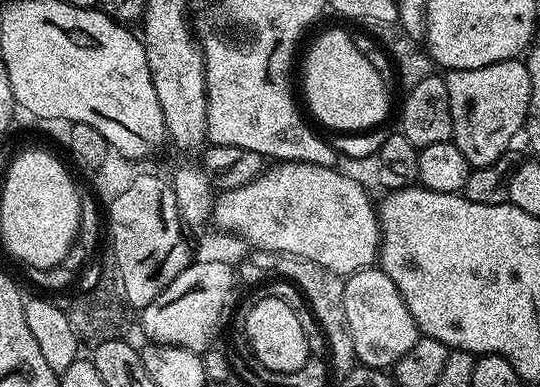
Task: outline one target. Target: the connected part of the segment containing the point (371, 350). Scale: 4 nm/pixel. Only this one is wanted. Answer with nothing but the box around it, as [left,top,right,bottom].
[343,267,419,370]

